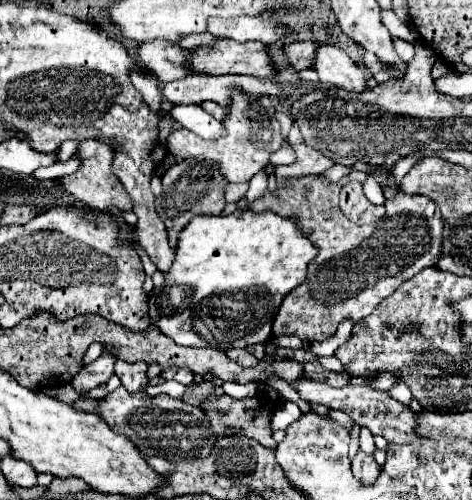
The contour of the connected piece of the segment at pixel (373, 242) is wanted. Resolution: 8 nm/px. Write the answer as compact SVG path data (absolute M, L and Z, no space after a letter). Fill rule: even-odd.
M303 175L285 181L285 187L277 187L275 195L265 191L263 197L249 205L253 211L269 209L285 217L297 217L301 231L319 247L319 255L311 261L305 283L293 289L281 303L273 321L273 335L297 335L303 341L325 341L335 335L341 321L349 319L357 323L371 315L397 285L427 267L435 267L441 257L443 219L433 199L397 191L391 199L387 217L369 227L357 227L343 217L339 191L341 183L331 183L323 179L323 175Z

